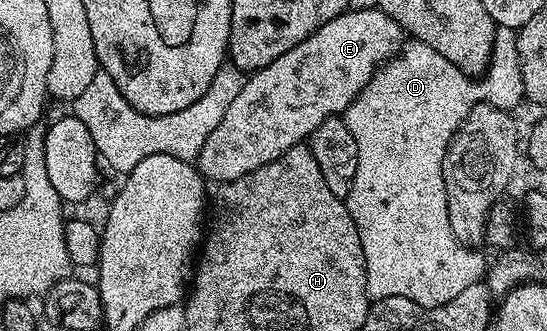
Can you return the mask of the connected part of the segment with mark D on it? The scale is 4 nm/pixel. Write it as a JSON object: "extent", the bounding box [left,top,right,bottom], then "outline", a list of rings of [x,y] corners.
{"extent":[343,27,525,306],"outline":[[[498,27],[493,43],[493,58],[489,62],[480,80],[477,81],[469,77],[466,72],[459,70],[443,54],[438,54],[436,50],[431,50],[431,46],[409,42],[402,47],[401,51],[391,60],[385,61],[376,72],[367,86],[353,99],[351,106],[343,113],[343,119],[347,130],[351,130],[351,138],[355,138],[357,143],[357,169],[351,182],[351,190],[348,196],[344,197],[347,210],[359,230],[359,242],[363,242],[363,254],[365,255],[365,269],[367,270],[367,282],[369,283],[369,294],[374,301],[382,300],[388,296],[402,296],[411,298],[415,302],[426,306],[445,306],[456,296],[464,297],[468,293],[472,284],[482,283],[483,277],[487,272],[487,260],[480,256],[480,251],[474,250],[468,244],[461,244],[459,238],[451,230],[451,218],[447,214],[447,190],[443,182],[443,166],[445,152],[449,148],[449,143],[453,141],[453,136],[457,132],[457,127],[467,118],[467,114],[479,102],[488,102],[497,108],[513,110],[517,103],[522,103],[525,91],[523,90],[523,74],[521,73],[521,64],[519,62],[519,50],[517,49],[517,33],[512,28]]]}

